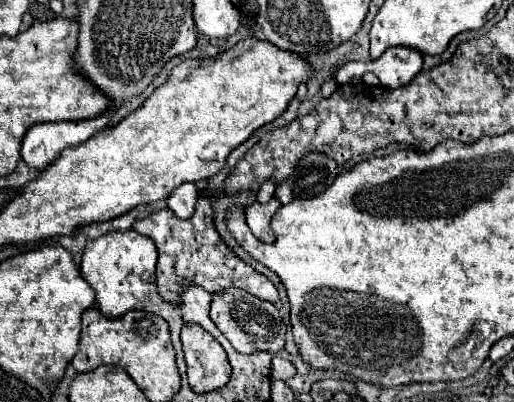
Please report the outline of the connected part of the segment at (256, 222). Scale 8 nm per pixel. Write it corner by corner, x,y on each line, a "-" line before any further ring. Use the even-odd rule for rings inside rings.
272,198
268,204
254,202
252,206
248,206
248,210
246,210
246,222
248,222
252,234
260,242
274,242
274,232
270,228
270,220
272,220
272,216
276,214
276,210
280,206
282,204
276,198

